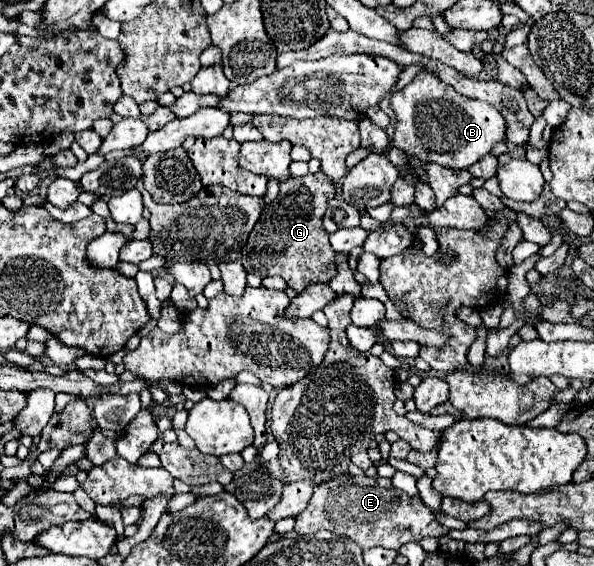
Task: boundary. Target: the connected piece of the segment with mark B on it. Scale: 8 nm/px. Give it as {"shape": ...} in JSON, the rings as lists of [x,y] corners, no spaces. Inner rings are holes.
{"shape":[[[424,71],[417,74],[405,89],[391,95],[391,107],[397,115],[393,145],[405,151],[407,157],[417,157],[421,163],[437,163],[449,169],[467,169],[483,155],[487,155],[497,141],[505,139],[505,119],[501,117],[501,113],[497,113],[493,105],[477,99],[467,99]]]}

